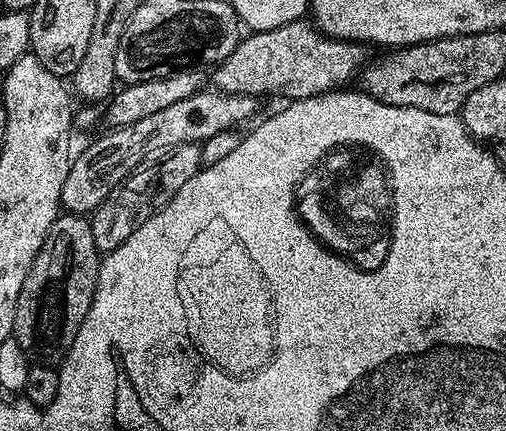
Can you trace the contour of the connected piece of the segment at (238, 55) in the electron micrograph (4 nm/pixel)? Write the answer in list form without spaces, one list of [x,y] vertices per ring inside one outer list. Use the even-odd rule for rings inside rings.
[[[302,18],[291,22],[282,28],[254,32],[237,41],[235,50],[226,60],[216,65],[211,72],[211,84],[216,91],[244,96],[286,96],[286,101],[292,102],[321,96],[324,92],[335,92],[346,87],[349,79],[356,77],[367,63],[366,45],[355,40],[336,40],[334,36],[326,36],[320,28],[314,26],[308,19]]]

